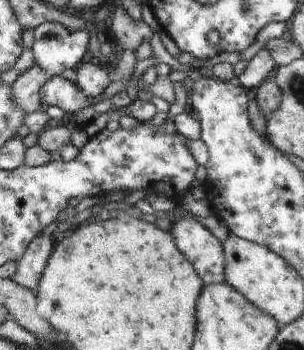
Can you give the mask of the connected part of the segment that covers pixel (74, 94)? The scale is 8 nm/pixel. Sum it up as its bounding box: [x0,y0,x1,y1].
[39,76,88,115]

